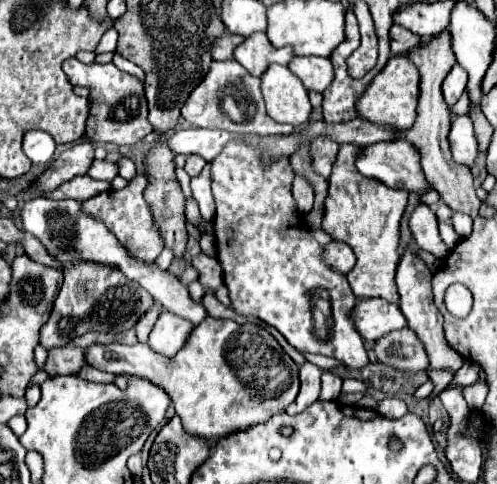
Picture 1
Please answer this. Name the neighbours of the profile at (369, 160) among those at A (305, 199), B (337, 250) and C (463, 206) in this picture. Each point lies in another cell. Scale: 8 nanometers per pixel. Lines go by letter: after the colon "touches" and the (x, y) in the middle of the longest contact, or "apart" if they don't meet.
A: apart
B: apart
C: touches (420, 159)

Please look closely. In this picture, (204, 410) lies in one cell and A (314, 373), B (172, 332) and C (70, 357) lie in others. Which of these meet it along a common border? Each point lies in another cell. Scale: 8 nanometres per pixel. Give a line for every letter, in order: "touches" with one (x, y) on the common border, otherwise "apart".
A: touches (292, 402)
B: touches (177, 351)
C: touches (105, 343)

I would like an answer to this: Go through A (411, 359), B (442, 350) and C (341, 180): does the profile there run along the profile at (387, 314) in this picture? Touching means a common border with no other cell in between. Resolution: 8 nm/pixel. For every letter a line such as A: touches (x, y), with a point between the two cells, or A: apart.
A: touches (390, 332)
B: touches (403, 314)
C: touches (381, 298)

